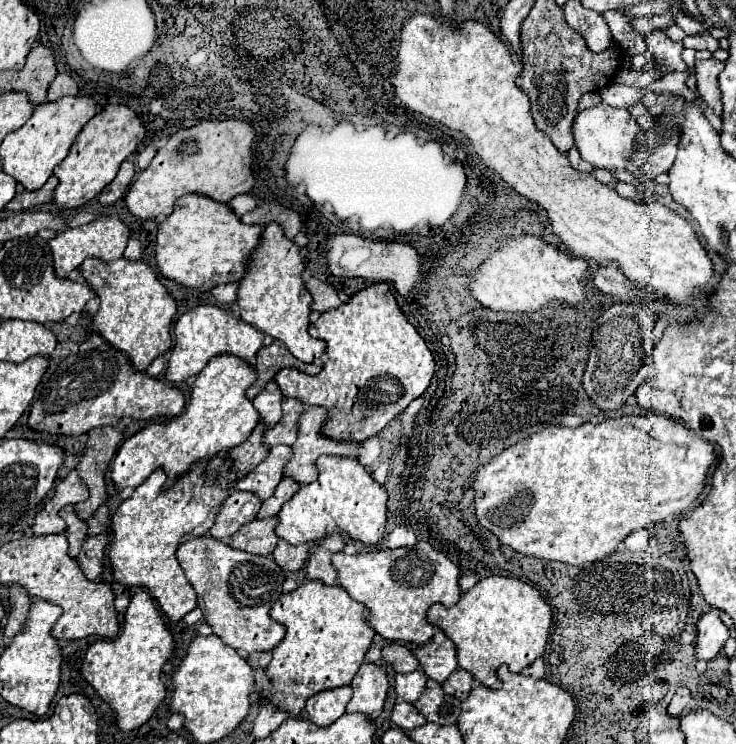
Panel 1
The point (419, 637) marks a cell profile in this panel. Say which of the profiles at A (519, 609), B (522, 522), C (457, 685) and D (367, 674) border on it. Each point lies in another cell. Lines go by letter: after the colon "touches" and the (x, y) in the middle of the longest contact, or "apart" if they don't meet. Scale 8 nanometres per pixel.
A: touches (442, 605)
B: apart
C: apart
D: apart

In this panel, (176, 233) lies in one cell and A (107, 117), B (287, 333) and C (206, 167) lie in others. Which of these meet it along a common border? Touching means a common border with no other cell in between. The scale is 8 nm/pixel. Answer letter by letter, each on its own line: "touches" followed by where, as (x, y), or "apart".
A: apart
B: touches (250, 254)
C: touches (195, 194)

